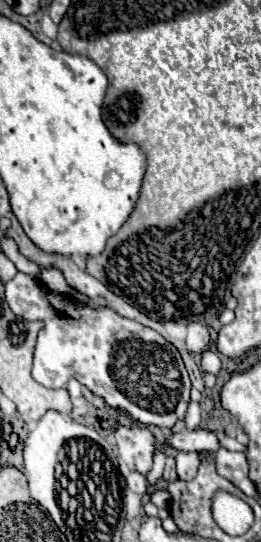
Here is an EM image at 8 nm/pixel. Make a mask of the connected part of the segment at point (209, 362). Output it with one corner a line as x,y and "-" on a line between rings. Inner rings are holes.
206,350
206,352
202,354
202,370
218,376
218,372
220,372
220,358
218,358
216,352

